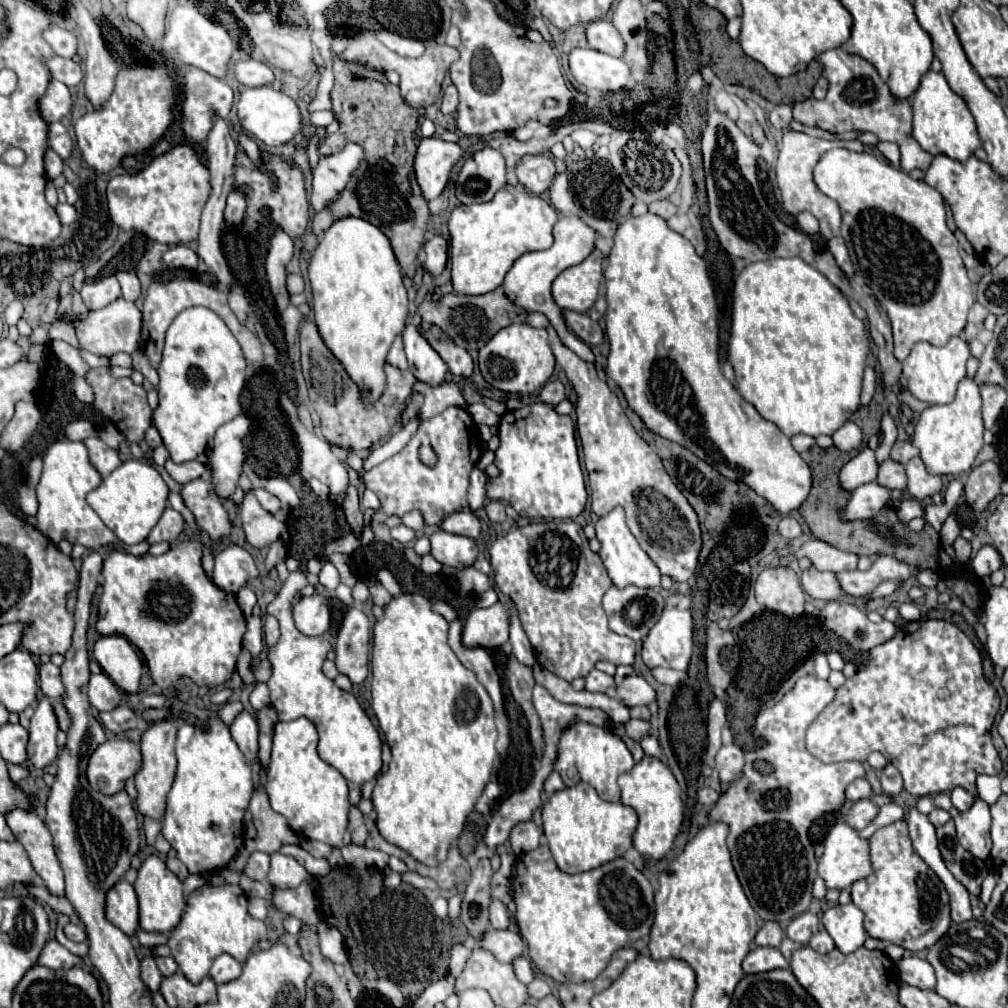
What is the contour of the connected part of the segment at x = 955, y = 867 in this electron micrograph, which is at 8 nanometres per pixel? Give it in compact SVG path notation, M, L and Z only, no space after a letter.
M952 820L944 826L940 826L936 832L938 832L938 840L940 840L940 852L942 852L942 858L948 866L948 870L970 892L970 896L978 896L980 884L988 874L984 862L974 858L968 850L964 850L960 846Z

